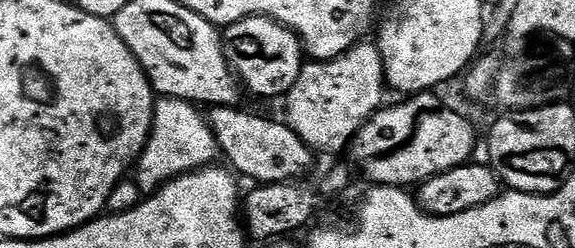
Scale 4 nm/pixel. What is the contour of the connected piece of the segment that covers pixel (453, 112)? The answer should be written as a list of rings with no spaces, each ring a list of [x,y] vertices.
[[[431,91],[400,101],[403,101],[400,105],[388,104],[374,113],[349,146],[354,168],[359,168],[372,181],[372,186],[418,187],[429,178],[472,160],[475,129],[460,110],[443,106]]]

